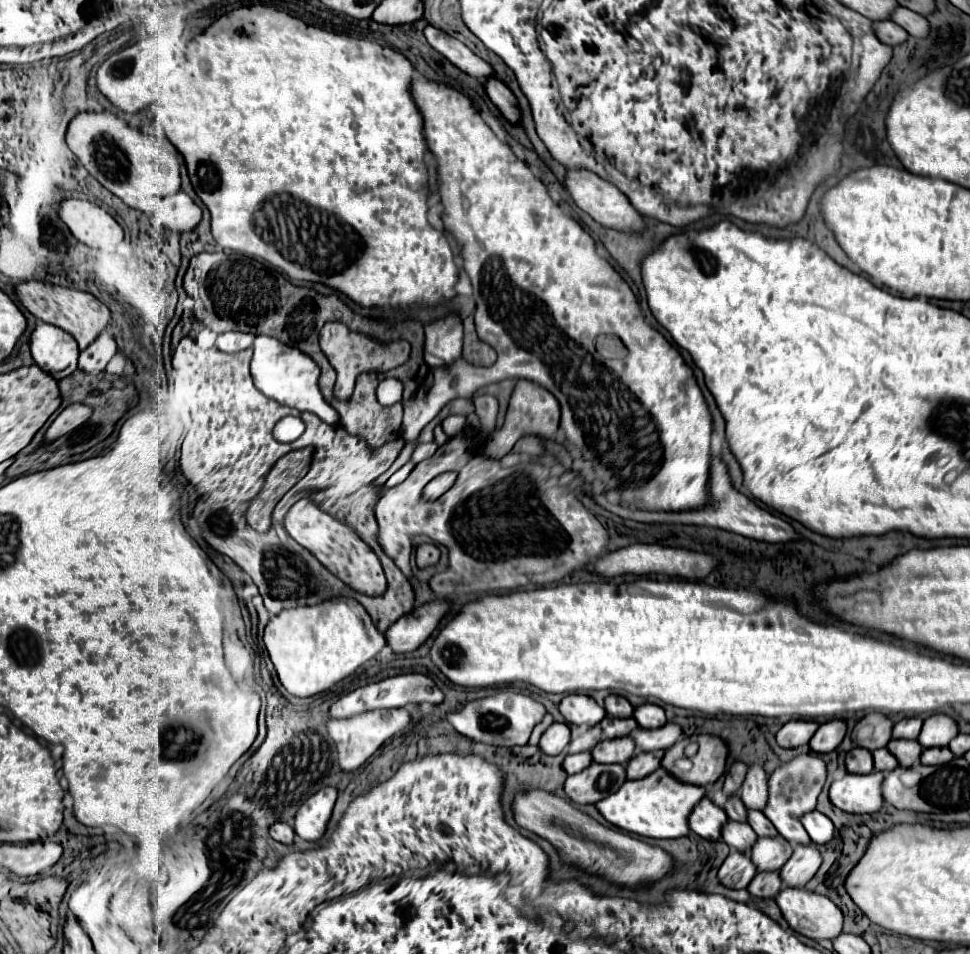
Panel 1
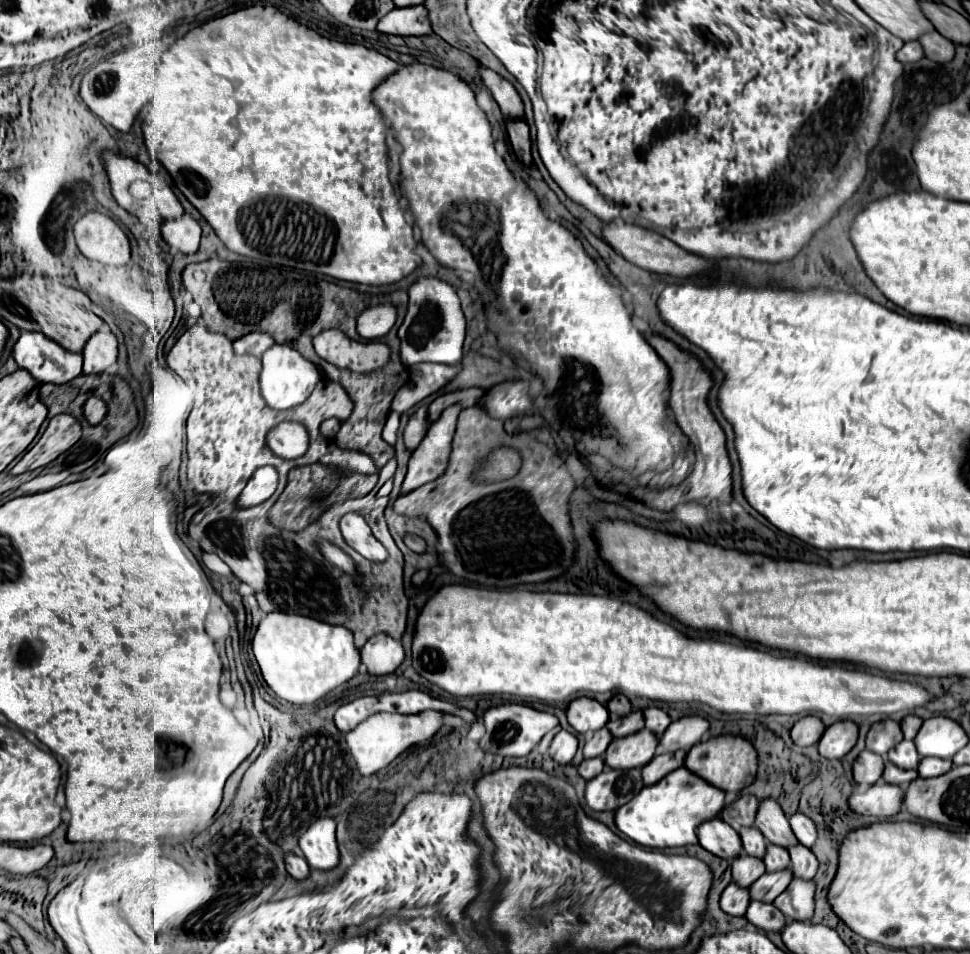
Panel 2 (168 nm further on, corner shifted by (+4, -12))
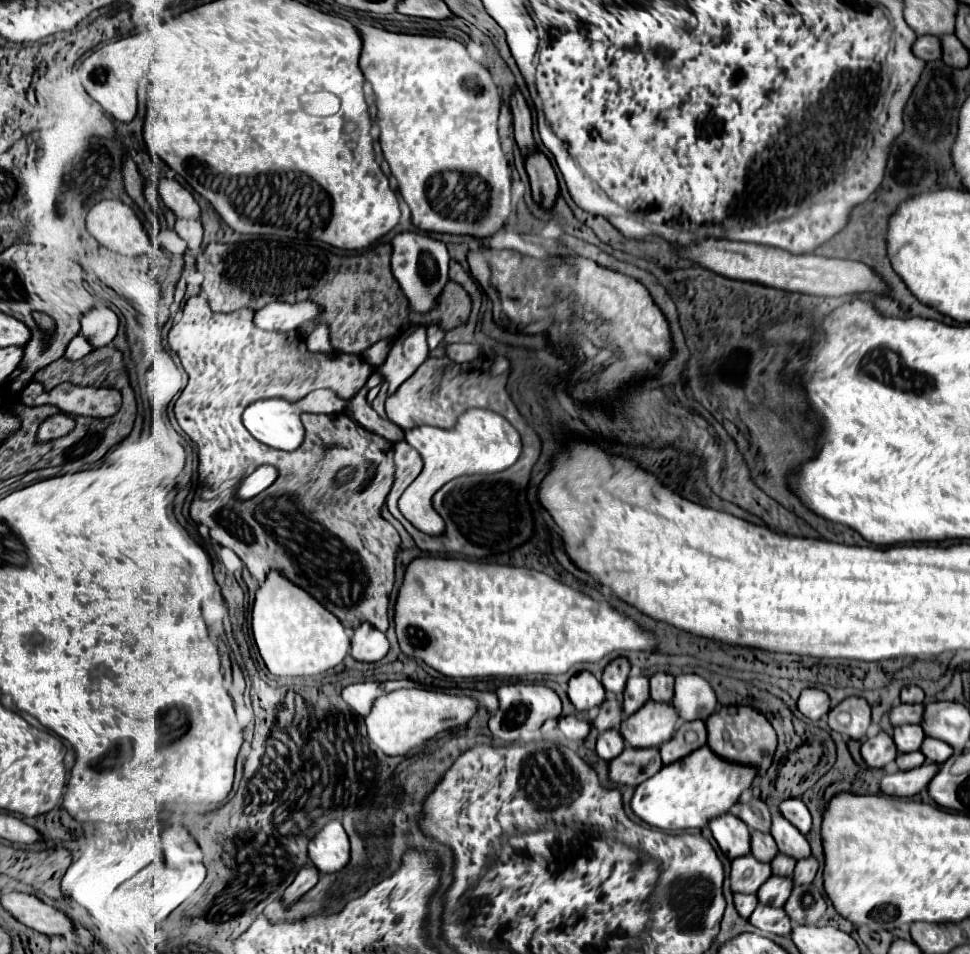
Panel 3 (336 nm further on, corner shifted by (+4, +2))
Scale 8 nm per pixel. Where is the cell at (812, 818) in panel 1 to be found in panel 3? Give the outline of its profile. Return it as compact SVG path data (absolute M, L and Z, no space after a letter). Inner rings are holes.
M799 798L783 800L777 808L783 814L783 818L787 818L801 834L807 834L811 830L811 814L809 814L807 806Z

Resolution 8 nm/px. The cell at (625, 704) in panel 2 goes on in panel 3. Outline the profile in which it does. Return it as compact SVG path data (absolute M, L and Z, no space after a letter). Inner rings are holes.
M615 658L611 660L605 670L603 670L603 676L601 676L601 682L605 686L607 692L611 694L621 694L625 690L625 684L627 684L627 678L629 678L629 660L627 658Z

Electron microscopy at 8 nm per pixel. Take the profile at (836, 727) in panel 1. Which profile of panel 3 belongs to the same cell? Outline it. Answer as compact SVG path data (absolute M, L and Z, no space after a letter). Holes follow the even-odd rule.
M849 696L829 712L829 726L853 740L861 740L871 724L871 708L865 698Z

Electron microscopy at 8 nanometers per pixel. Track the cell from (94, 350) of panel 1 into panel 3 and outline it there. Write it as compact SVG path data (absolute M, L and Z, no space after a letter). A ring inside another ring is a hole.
M107 306L91 308L81 316L81 334L91 342L93 348L107 346L119 328L119 320Z

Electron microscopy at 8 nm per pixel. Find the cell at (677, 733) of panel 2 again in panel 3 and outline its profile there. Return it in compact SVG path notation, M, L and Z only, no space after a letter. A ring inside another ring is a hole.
M679 674L675 678L673 706L683 720L705 720L715 712L717 696L711 684L697 674Z

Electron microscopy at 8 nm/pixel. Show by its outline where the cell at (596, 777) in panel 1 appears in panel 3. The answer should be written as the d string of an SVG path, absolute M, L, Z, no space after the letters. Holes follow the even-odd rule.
M627 746L617 758L609 762L609 776L617 784L639 786L663 768L659 748L631 748Z

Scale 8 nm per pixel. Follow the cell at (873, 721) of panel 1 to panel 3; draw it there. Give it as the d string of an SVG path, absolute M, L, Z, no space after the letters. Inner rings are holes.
M897 704L891 708L889 718L893 726L901 724L921 724L923 722L925 704Z

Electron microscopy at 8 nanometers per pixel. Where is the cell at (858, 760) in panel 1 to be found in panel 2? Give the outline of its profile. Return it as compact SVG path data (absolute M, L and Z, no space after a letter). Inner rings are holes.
M863 750L853 764L853 780L861 786L875 784L883 774L883 762L885 760L881 756L875 756L873 752Z

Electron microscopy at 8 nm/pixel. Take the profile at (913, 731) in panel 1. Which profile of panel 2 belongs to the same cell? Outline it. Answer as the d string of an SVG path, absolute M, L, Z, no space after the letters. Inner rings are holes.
M907 716L903 722L901 722L901 730L903 730L903 738L905 740L913 740L921 728L923 720L919 720L917 716Z

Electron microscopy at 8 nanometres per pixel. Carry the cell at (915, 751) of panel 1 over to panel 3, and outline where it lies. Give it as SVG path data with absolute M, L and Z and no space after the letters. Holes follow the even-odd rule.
M911 724L895 726L893 740L895 740L899 752L915 752L921 748L921 744L925 740L925 732L921 726L911 726Z

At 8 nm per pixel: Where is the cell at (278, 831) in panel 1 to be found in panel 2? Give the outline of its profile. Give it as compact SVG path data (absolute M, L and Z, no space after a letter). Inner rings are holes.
M291 852L285 854L285 868L293 878L307 878L309 874L309 864L301 856L291 854Z

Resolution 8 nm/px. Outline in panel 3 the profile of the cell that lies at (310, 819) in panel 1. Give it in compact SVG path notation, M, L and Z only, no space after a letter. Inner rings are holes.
M335 820L323 826L323 830L309 842L309 858L317 870L325 874L339 872L349 862L351 846L341 822Z

